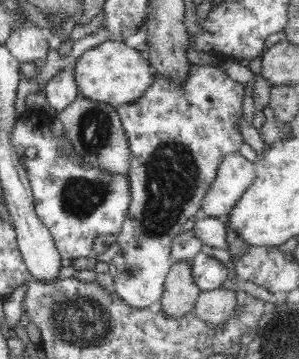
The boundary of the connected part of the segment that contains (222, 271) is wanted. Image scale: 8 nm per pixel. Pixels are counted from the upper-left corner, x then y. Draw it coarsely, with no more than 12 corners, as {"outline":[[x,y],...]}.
{"outline":[[199,252],[191,260],[201,291],[219,289],[228,278],[222,261]]}

